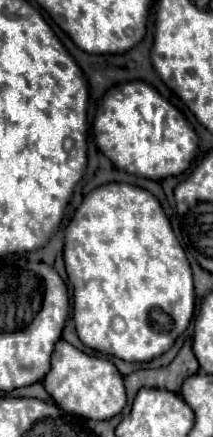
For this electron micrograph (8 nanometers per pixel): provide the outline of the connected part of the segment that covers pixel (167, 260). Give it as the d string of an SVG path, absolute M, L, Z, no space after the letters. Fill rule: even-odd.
M108 183L90 191L64 233L64 263L74 289L74 323L80 341L128 363L146 363L166 353L194 313L192 269L158 199L128 183Z

